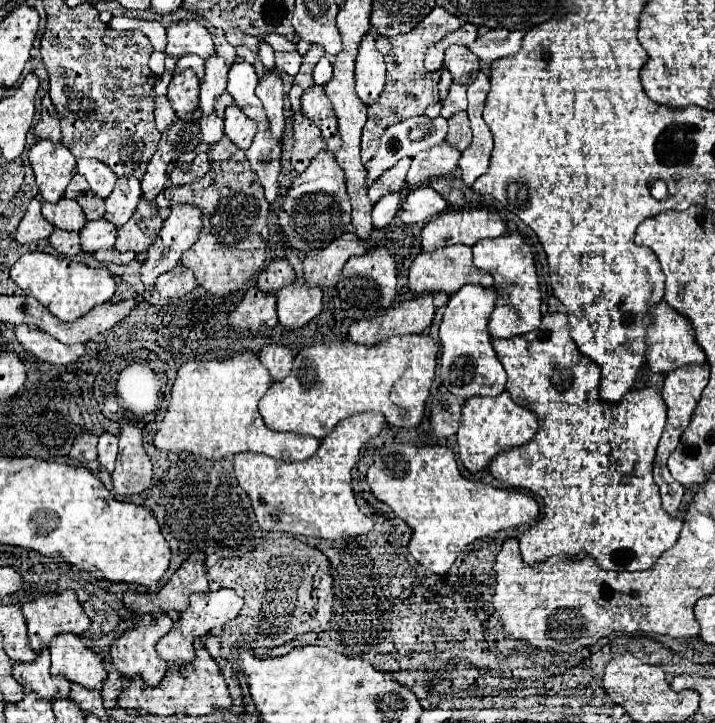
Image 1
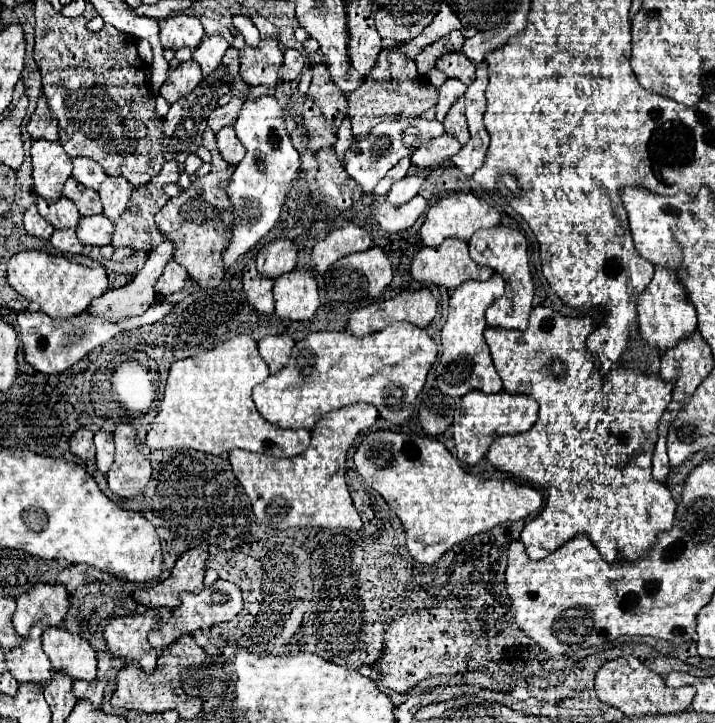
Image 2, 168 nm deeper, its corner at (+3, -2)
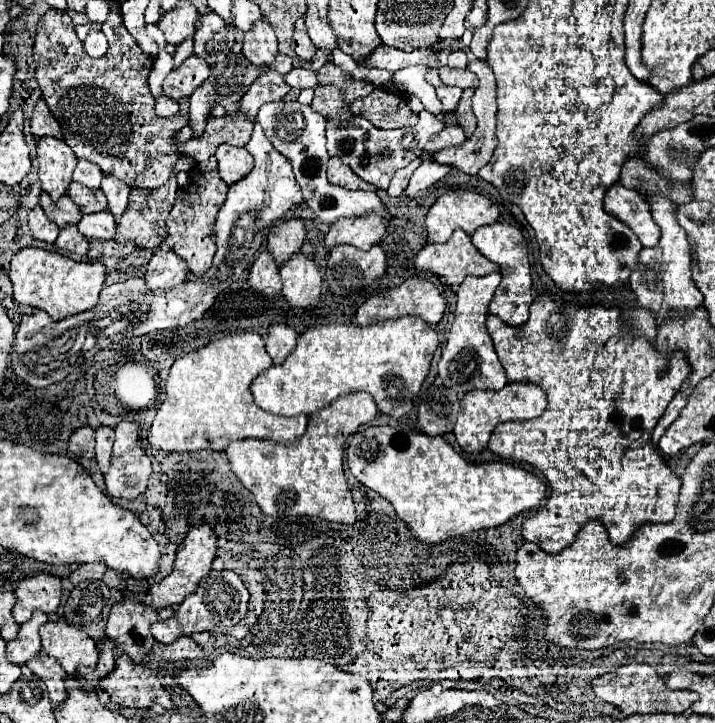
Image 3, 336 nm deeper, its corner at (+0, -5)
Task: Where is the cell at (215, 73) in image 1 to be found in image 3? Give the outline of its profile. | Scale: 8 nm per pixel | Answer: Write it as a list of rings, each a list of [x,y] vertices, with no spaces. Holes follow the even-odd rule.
[[[216,13],[200,17],[194,33],[194,53],[202,57],[210,67],[224,61],[234,45],[234,27],[230,27]]]

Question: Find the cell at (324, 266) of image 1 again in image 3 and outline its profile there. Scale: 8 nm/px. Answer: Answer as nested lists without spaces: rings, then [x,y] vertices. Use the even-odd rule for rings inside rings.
[[[368,213],[364,217],[342,217],[330,227],[326,235],[326,251],[346,243],[358,249],[370,249],[372,245],[378,245],[384,231],[386,223],[374,213]]]

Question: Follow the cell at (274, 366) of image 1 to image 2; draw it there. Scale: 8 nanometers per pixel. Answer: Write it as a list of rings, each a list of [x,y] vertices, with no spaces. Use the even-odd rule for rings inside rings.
[[[265,336],[263,340],[259,340],[259,352],[267,362],[271,374],[281,370],[289,362],[293,344],[295,342],[289,336]]]

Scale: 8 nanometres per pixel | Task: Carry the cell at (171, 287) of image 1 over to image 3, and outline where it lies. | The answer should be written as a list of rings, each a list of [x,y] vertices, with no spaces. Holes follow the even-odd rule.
[[[174,251],[154,253],[144,275],[150,289],[172,289],[184,283],[186,277],[188,277],[186,261],[180,259]]]

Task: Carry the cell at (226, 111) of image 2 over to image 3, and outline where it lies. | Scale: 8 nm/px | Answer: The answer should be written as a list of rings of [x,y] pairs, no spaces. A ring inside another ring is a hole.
[[[268,71],[264,75],[260,75],[254,85],[250,85],[248,93],[242,97],[238,111],[246,113],[246,117],[256,117],[258,109],[264,103],[272,103],[272,101],[280,101],[286,93],[290,91],[290,85],[286,85],[282,73],[278,71]]]

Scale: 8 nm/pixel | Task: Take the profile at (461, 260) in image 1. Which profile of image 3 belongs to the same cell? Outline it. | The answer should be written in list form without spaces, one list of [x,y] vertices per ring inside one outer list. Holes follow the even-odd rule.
[[[462,229],[454,231],[454,235],[442,245],[424,245],[416,255],[414,263],[418,271],[434,273],[450,287],[460,285],[468,275],[484,277],[494,271],[500,271],[496,263],[488,261],[478,253],[478,249],[472,245],[472,239]]]

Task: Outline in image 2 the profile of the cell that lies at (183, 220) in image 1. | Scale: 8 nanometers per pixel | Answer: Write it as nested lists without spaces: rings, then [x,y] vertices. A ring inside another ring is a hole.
[[[165,240],[149,254],[143,270],[127,286],[107,290],[89,306],[89,312],[111,322],[143,314],[155,302],[153,286],[169,260],[173,260],[173,244]]]

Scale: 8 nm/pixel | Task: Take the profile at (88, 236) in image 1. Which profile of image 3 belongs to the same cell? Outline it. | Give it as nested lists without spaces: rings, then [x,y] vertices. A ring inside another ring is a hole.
[[[110,211],[82,215],[82,219],[78,221],[78,231],[90,241],[110,241],[116,235],[116,219]]]

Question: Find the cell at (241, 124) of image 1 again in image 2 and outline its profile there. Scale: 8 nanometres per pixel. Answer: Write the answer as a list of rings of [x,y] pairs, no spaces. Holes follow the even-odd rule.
[[[225,126],[223,130],[217,132],[217,148],[219,148],[219,154],[223,156],[223,160],[233,166],[237,166],[245,156],[245,150],[237,140],[235,130],[229,126]]]

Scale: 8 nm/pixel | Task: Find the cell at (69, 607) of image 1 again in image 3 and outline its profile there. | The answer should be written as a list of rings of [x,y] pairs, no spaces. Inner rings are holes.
[[[40,573],[26,577],[16,587],[16,605],[12,609],[12,617],[18,625],[26,623],[34,611],[42,611],[46,615],[54,613],[62,599],[62,585],[58,577]]]

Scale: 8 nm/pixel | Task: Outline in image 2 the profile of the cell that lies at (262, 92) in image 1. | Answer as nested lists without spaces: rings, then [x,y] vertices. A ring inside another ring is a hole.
[[[261,38],[259,46],[245,44],[239,50],[241,58],[241,78],[251,86],[277,86],[277,70],[283,62],[283,50],[277,38]]]

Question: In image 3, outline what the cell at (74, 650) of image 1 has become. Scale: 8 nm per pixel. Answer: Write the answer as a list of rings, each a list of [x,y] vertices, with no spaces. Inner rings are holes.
[[[48,621],[40,629],[42,649],[56,657],[68,675],[76,675],[82,667],[94,669],[98,663],[96,643],[78,627],[66,621]]]

